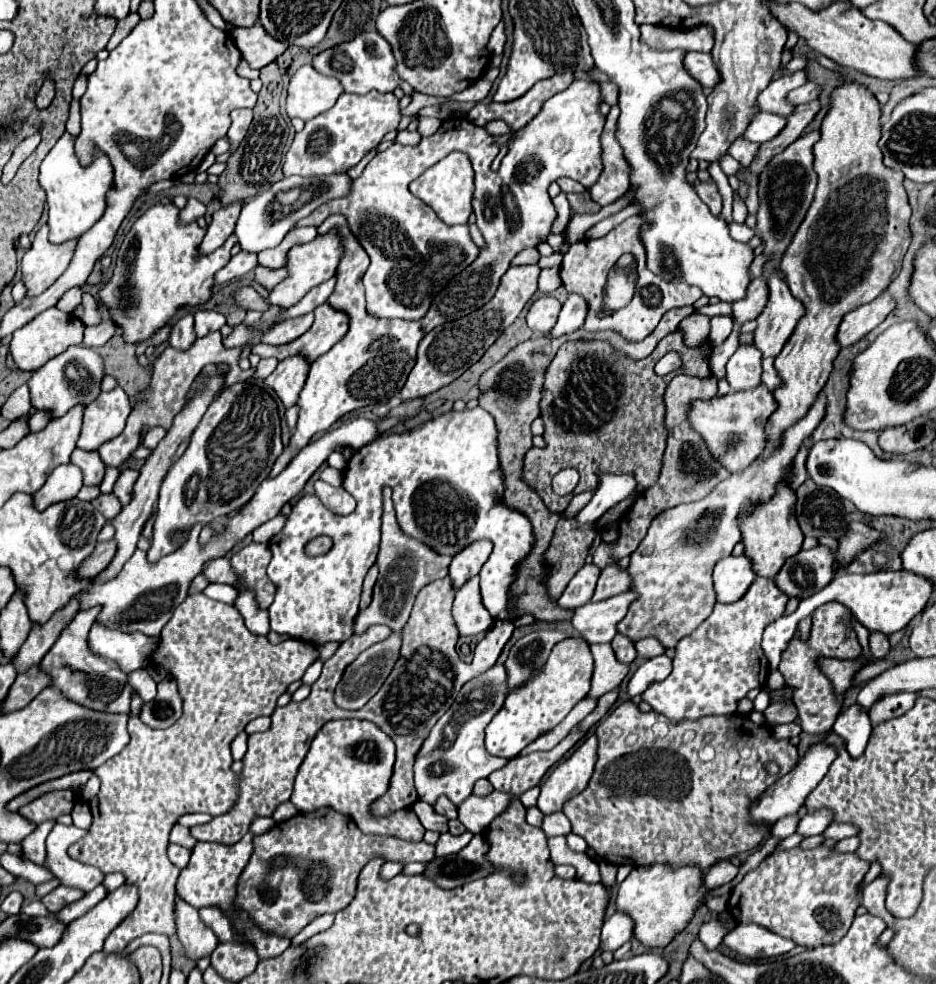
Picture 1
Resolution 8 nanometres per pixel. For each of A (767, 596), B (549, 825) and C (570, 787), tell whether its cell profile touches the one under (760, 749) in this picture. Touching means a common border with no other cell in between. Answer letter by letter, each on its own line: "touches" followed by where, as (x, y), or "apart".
A: touches (690, 721)
B: touches (567, 818)
C: touches (591, 775)

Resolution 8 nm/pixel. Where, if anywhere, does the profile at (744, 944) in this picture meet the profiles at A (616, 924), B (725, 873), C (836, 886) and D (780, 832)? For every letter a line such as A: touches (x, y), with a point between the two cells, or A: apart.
A: apart
B: apart
C: touches (769, 930)
D: apart

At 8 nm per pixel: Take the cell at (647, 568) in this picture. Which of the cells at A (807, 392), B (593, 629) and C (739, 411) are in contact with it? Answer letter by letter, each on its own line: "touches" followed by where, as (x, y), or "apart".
A: touches (789, 427)
B: touches (628, 608)
C: touches (742, 470)

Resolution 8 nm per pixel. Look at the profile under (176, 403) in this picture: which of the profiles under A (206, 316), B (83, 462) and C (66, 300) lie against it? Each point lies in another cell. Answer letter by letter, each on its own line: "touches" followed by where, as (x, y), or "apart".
A: touches (207, 334)
B: touches (101, 457)
C: apart

